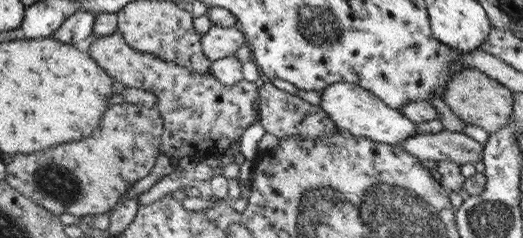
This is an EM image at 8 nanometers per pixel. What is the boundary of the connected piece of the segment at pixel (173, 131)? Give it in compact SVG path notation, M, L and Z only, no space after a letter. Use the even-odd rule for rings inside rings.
M117 31L104 37L92 37L86 53L118 85L141 89L156 97L153 108L163 121L160 154L168 157L174 168L182 157L190 157L195 162L202 157L220 157L259 118L254 110L257 97L254 82L242 79L232 86L224 86L210 73L199 74L148 53L137 52Z

